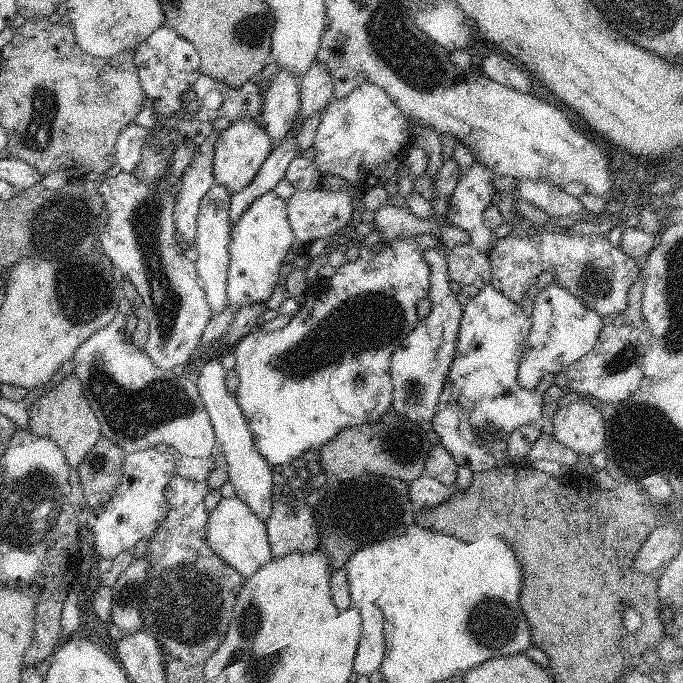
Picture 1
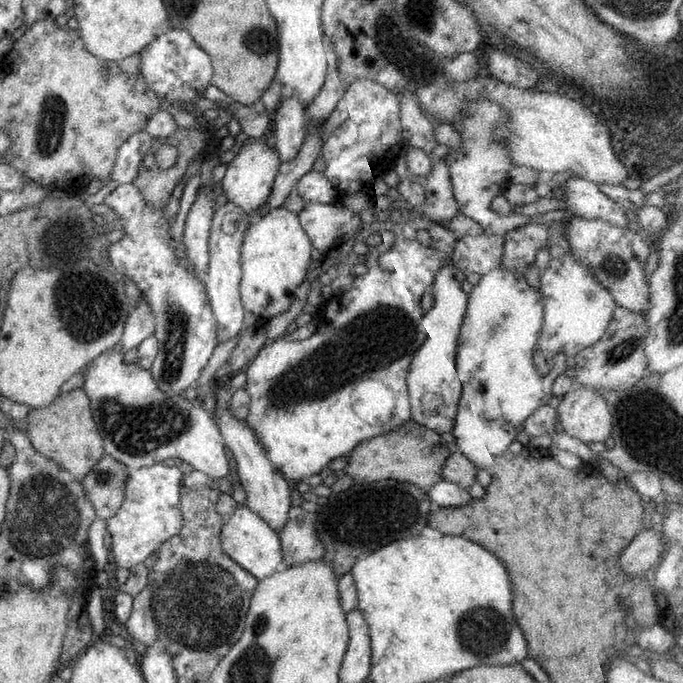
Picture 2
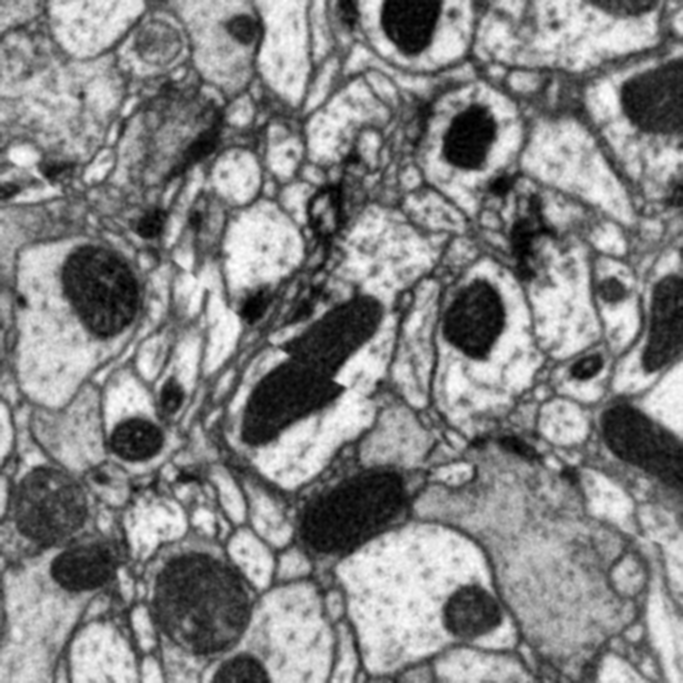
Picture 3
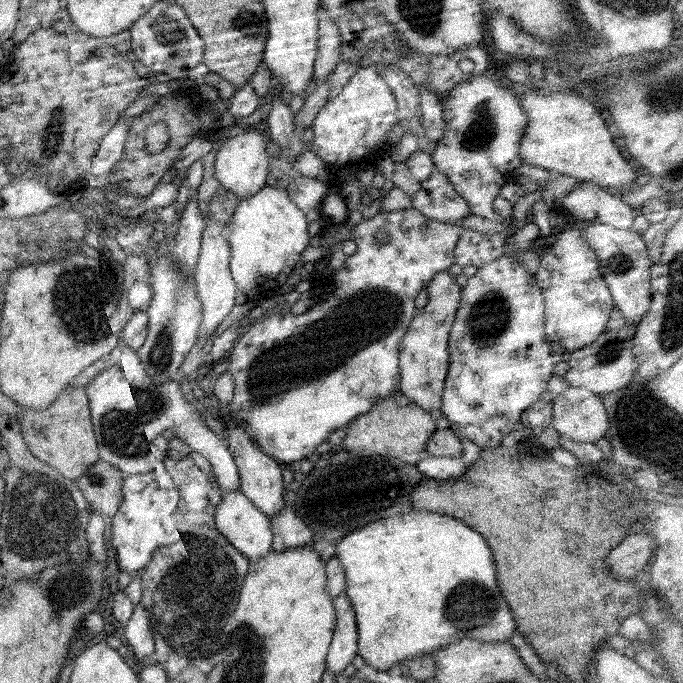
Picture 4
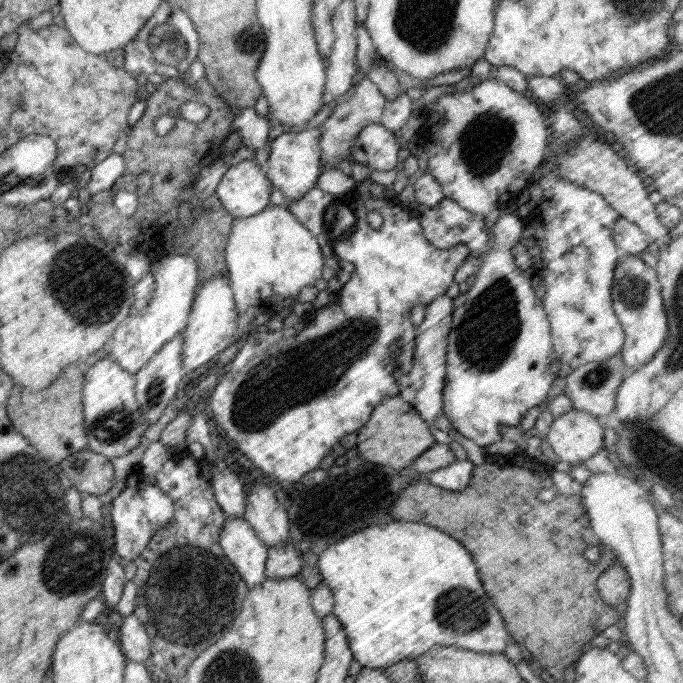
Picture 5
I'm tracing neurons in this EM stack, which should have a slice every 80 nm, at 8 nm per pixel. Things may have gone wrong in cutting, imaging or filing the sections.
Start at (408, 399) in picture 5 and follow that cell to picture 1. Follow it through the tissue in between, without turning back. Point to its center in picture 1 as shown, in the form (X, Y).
(418, 366)

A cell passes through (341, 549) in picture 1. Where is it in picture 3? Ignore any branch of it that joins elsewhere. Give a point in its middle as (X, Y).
(376, 499)

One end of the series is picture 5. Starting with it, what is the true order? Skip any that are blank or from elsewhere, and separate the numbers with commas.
5, 3, 4, 2, 1

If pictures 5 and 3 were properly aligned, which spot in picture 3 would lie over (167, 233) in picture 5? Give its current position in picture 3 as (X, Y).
(161, 225)

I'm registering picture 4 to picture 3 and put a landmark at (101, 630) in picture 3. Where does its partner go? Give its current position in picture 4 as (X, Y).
(95, 653)

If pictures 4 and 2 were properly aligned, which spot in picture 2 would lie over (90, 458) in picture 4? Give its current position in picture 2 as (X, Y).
(89, 454)

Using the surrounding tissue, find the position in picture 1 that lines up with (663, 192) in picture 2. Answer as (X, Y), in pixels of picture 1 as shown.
(655, 212)

